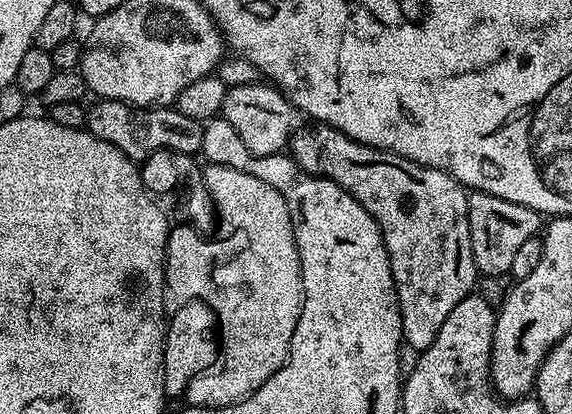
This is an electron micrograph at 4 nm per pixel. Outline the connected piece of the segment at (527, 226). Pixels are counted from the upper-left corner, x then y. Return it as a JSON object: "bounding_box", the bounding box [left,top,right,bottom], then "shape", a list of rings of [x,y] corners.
{"bounding_box":[468,190,540,275],"shape":[[[487,190],[471,193],[468,197],[468,232],[472,240],[474,266],[479,275],[509,275],[517,250],[529,238],[535,237],[539,230],[540,215],[524,204],[512,204],[512,200],[492,196]]]}

